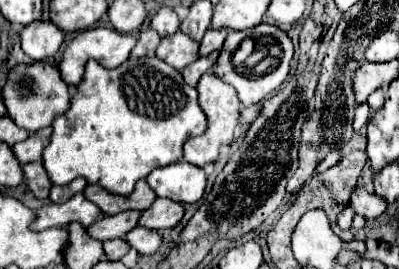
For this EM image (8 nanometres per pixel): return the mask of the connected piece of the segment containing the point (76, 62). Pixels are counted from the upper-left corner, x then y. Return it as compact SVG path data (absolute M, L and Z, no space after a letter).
M90 28L78 32L62 52L58 62L60 76L66 84L78 86L80 78L84 76L84 62L88 58L94 58L104 68L116 68L130 56L134 44L134 36L120 34L112 28Z

